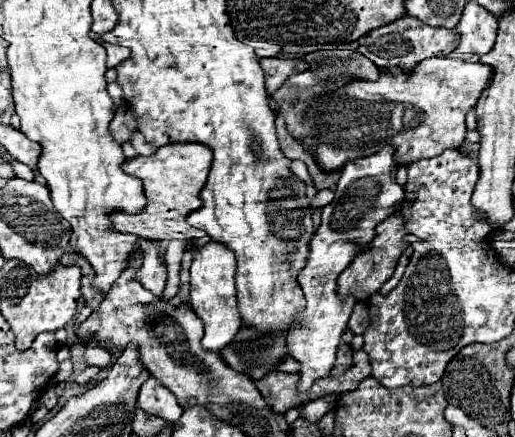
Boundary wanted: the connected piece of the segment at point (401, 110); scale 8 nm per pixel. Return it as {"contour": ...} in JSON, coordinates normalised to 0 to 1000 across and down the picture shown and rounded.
{"contour":[[[829,135],[806,149],[806,167],[751,167],[740,158],[732,185],[685,181],[678,204],[612,217],[608,227],[581,227],[581,199],[550,195],[526,227],[538,240],[538,263],[550,268],[553,291],[581,332],[600,346],[627,391],[654,391],[674,368],[724,355],[728,346],[763,332],[771,382],[790,382],[814,364],[833,364],[864,341],[891,336],[903,318],[903,263],[926,240],[930,217],[953,185],[953,153],[934,144],[907,144],[895,135]]]}

